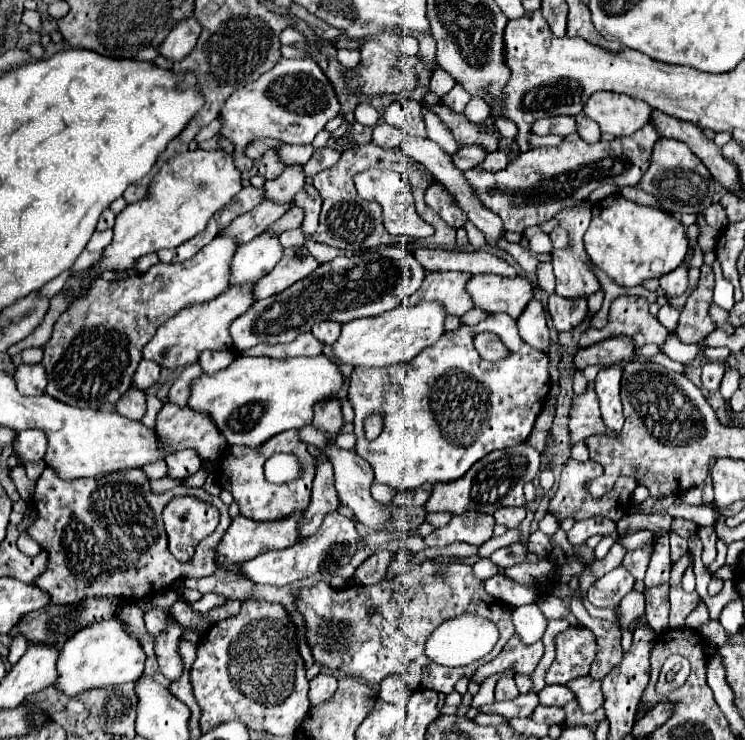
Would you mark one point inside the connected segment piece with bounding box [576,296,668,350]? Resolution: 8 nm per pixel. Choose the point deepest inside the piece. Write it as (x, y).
(629, 316)

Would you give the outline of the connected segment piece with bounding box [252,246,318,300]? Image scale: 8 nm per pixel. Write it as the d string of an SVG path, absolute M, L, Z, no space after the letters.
M304 246L284 248L282 260L274 266L270 274L266 274L262 280L256 282L252 294L256 300L270 298L286 290L290 284L310 276L310 272L314 272L316 268L318 268L318 260Z

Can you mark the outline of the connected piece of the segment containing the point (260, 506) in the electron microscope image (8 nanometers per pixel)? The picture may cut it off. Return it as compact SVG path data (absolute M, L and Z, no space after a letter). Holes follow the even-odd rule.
M286 430L282 436L270 438L266 444L262 444L258 450L250 450L244 446L228 446L224 452L224 458L220 458L220 474L218 482L222 484L222 490L230 490L234 496L234 502L240 508L240 516L256 520L256 522L274 522L282 520L294 512L302 512L308 502L310 502L310 490L312 490L312 480L314 480L314 458L306 450L306 444L298 440L298 430ZM274 452L292 452L300 458L302 466L306 466L306 472L302 478L290 482L290 484L270 484L264 478L264 462L274 454Z

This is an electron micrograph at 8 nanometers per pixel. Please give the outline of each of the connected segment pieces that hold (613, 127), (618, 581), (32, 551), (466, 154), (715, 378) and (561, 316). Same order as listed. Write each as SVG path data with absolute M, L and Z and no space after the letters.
M596 92L588 100L584 114L596 120L602 132L614 136L630 136L650 122L652 108L646 106L646 102L624 94Z
M618 566L588 590L588 600L598 608L616 608L620 600L634 588L634 578L626 568Z
M22 532L22 534L20 534L20 538L18 538L18 548L20 548L26 556L38 556L38 554L42 552L40 544L38 544L36 540L32 540L32 538L28 536L28 532Z
M462 146L456 154L452 154L452 162L458 170L470 170L482 164L484 158L486 158L486 152L478 146Z
M708 360L702 366L702 384L704 384L704 388L720 388L724 372L726 372L726 364L724 362Z
M552 294L548 300L548 312L554 328L558 332L564 332L564 330L572 330L586 318L588 304L586 300L566 300L562 296Z

